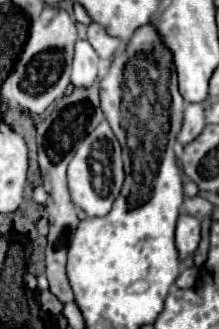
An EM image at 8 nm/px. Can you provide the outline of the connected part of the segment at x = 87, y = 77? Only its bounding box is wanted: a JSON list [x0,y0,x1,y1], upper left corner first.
[70,40,100,88]

